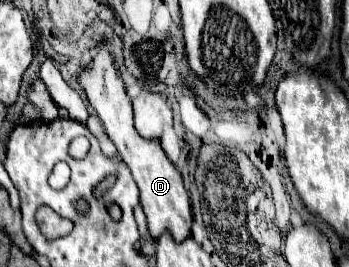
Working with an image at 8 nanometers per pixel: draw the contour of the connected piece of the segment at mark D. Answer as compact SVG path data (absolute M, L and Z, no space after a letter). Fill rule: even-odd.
M102 44L100 52L96 52L96 56L82 68L82 72L78 74L78 84L86 92L90 106L96 110L98 118L106 128L106 134L116 144L122 160L126 162L134 176L134 182L138 184L140 202L148 218L148 230L152 238L158 238L162 232L168 230L176 240L184 240L190 234L192 214L190 198L184 188L182 176L176 170L176 166L168 160L166 152L160 146L160 140L146 140L136 132L132 120L132 102L126 94L124 82L114 64L114 56L106 44Z

